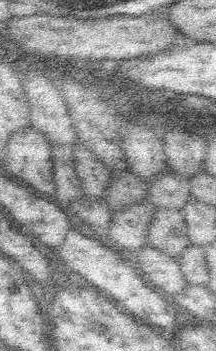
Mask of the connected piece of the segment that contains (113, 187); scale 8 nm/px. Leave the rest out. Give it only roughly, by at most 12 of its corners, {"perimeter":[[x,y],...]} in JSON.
{"perimeter":[[112,171],[102,197],[113,210],[147,199],[135,173]]}

